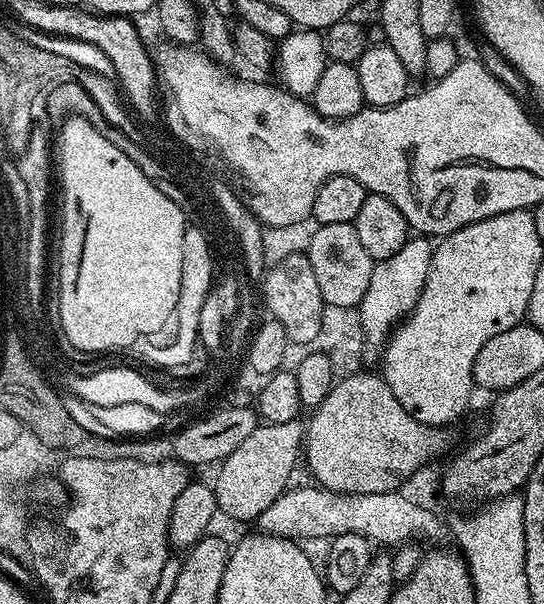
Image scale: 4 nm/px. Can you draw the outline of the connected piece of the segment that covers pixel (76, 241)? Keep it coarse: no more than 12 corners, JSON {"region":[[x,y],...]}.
{"region":[[61,127],[57,314],[79,351],[177,311],[187,215]]}

